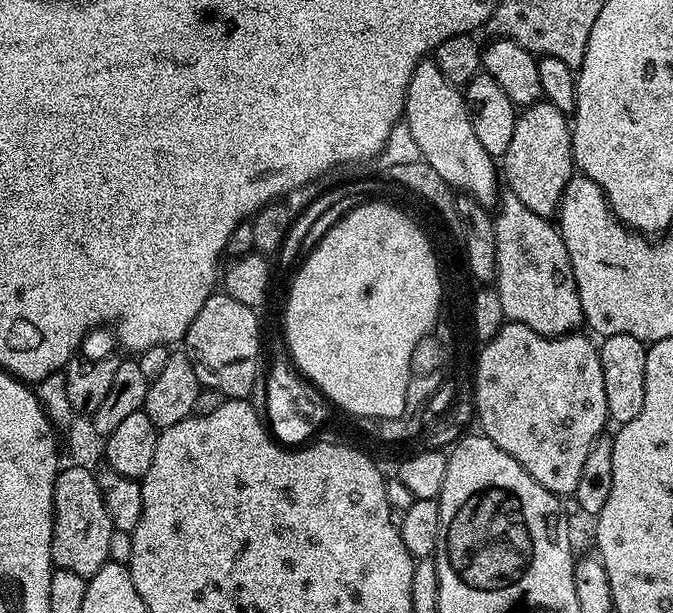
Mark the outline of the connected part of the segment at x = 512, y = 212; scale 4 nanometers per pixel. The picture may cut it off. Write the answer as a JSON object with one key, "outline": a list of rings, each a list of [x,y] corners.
{"outline":[[[511,194],[505,196],[505,200],[503,197],[503,199],[499,201],[498,207],[494,212],[494,223],[496,225],[496,279],[494,281],[494,287],[498,294],[498,298],[502,302],[502,310],[504,311],[505,317],[507,317],[509,321],[530,326],[532,330],[543,336],[567,336],[575,333],[577,329],[579,329],[576,327],[581,327],[581,325],[584,324],[584,311],[582,310],[580,295],[576,289],[572,259],[568,253],[568,247],[564,244],[564,239],[560,237],[559,227],[557,227],[549,217],[540,216],[535,213],[534,210],[530,210],[530,207],[526,206],[525,202],[520,201],[518,197]]]}

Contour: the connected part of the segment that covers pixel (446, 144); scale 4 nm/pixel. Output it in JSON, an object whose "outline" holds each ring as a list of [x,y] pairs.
{"outline":[[[431,59],[421,60],[410,78],[403,119],[410,126],[410,134],[414,134],[414,139],[418,141],[422,159],[438,170],[446,183],[472,196],[479,204],[492,206],[497,203],[497,161],[489,152],[482,150],[482,142],[478,142],[478,134],[474,134],[472,113],[468,110],[465,93],[450,83]]]}

